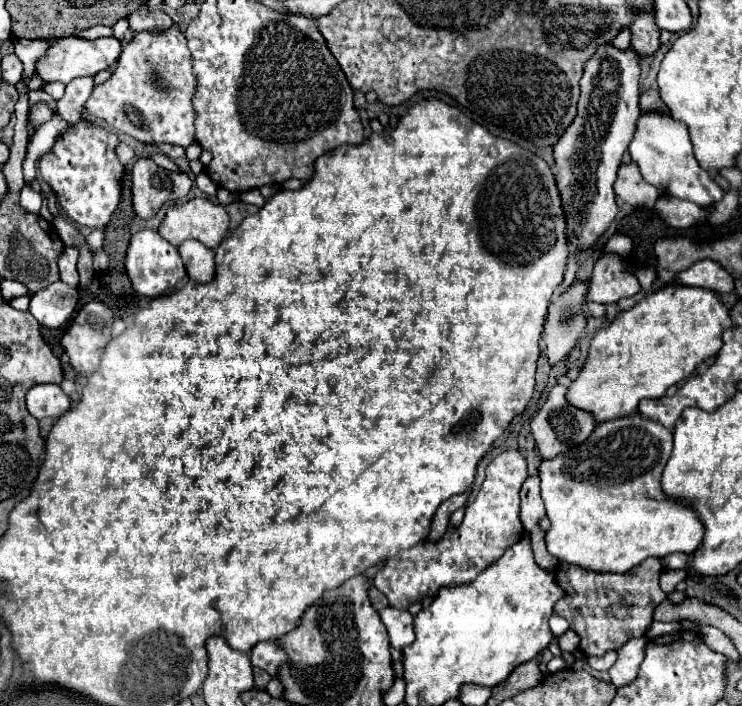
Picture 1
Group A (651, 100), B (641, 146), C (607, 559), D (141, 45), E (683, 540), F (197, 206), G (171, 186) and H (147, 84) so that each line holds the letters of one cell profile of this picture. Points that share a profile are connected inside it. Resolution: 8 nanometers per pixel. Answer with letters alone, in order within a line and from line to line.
A
B
C E
D H
F
G

